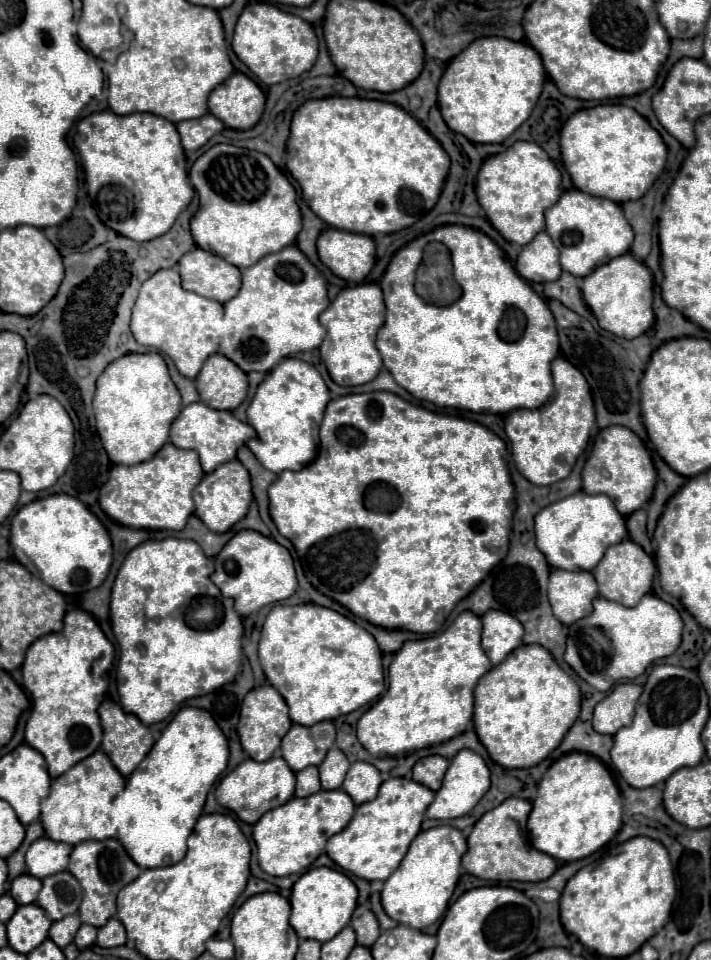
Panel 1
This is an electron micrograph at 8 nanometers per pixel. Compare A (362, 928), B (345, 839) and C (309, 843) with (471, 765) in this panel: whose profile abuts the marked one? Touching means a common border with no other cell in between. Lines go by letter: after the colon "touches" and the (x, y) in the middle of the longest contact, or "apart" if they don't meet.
A: apart
B: touches (429, 804)
C: apart

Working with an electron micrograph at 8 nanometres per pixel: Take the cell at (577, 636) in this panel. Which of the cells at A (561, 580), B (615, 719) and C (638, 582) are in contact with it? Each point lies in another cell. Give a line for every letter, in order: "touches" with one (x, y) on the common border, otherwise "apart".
A: touches (585, 616)
B: touches (615, 684)
C: touches (622, 603)

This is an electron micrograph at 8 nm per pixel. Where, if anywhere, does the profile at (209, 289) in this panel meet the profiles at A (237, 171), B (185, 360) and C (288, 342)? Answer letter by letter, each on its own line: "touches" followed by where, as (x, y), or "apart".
A: touches (219, 256)
B: touches (194, 291)
C: touches (239, 288)

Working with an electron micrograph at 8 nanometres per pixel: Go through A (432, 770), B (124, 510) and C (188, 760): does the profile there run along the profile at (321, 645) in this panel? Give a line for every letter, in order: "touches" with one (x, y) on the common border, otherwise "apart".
A: apart
B: apart
C: apart

